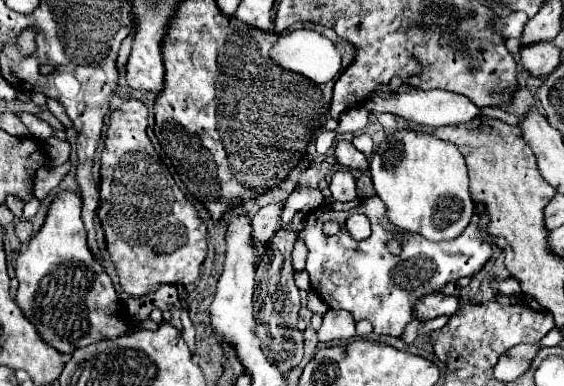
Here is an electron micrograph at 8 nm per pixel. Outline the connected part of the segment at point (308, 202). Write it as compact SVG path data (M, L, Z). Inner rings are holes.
M295 187L295 191L289 195L287 199L287 207L283 211L281 217L281 227L285 223L289 223L293 219L293 215L301 209L301 207L311 207L315 209L317 205L323 203L323 197L319 197L319 189L311 189L311 187Z

